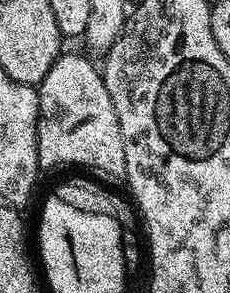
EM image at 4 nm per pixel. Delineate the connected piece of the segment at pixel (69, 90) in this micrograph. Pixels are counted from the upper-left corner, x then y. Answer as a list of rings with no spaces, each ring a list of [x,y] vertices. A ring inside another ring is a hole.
[[[59,54],[58,59],[52,65],[52,69],[48,69],[48,73],[42,78],[41,83],[37,84],[38,93],[38,166],[46,169],[46,167],[58,167],[61,163],[75,163],[78,167],[91,167],[99,176],[102,175],[118,175],[125,176],[126,162],[124,161],[124,137],[120,137],[120,121],[116,121],[116,109],[112,109],[112,97],[108,97],[108,89],[102,80],[101,70],[90,59],[85,59],[82,55],[66,55]]]

